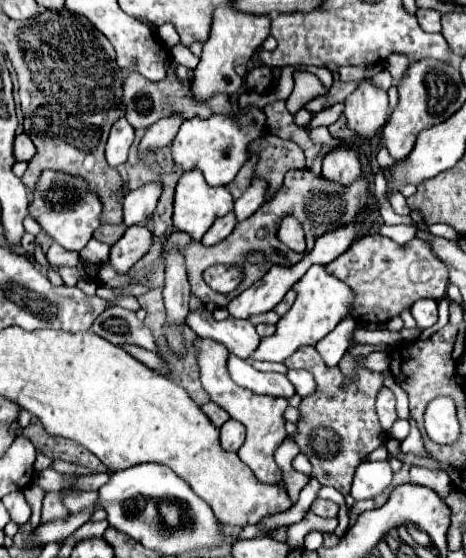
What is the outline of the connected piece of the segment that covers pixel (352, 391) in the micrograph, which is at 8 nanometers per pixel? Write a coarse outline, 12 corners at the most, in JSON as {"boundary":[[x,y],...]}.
{"boundary":[[315,346],[285,360],[315,378],[295,440],[321,486],[351,492],[387,436],[379,372],[347,378]]}

